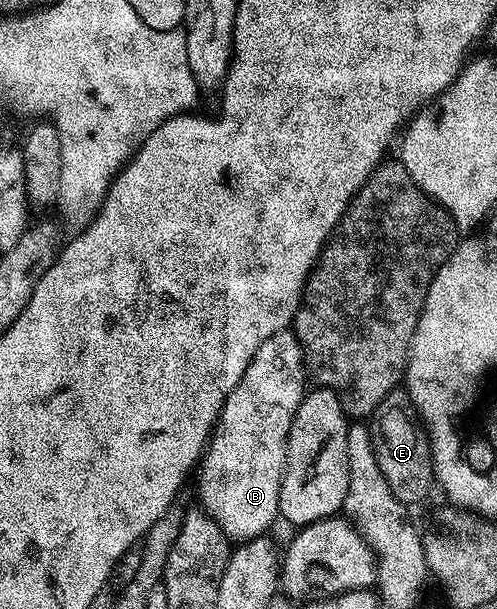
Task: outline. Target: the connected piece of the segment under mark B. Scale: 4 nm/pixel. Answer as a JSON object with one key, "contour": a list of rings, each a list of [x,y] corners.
{"contour":[[[291,328],[278,331],[258,347],[254,359],[246,367],[238,387],[230,391],[220,412],[220,419],[202,454],[198,465],[200,473],[199,508],[208,514],[228,536],[229,542],[243,543],[263,537],[280,517],[280,484],[284,478],[284,464],[288,454],[288,432],[294,423],[294,415],[304,402],[306,386],[304,353],[295,332]]]}

